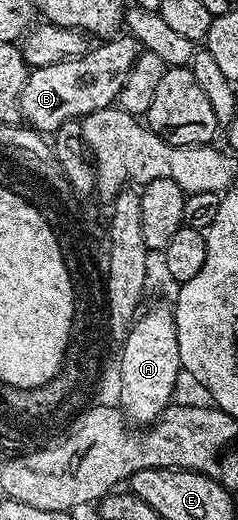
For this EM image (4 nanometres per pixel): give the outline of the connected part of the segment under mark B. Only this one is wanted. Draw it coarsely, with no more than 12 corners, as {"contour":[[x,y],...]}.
{"contour":[[129,33],[34,68],[20,118],[43,135],[112,106],[144,52]]}

